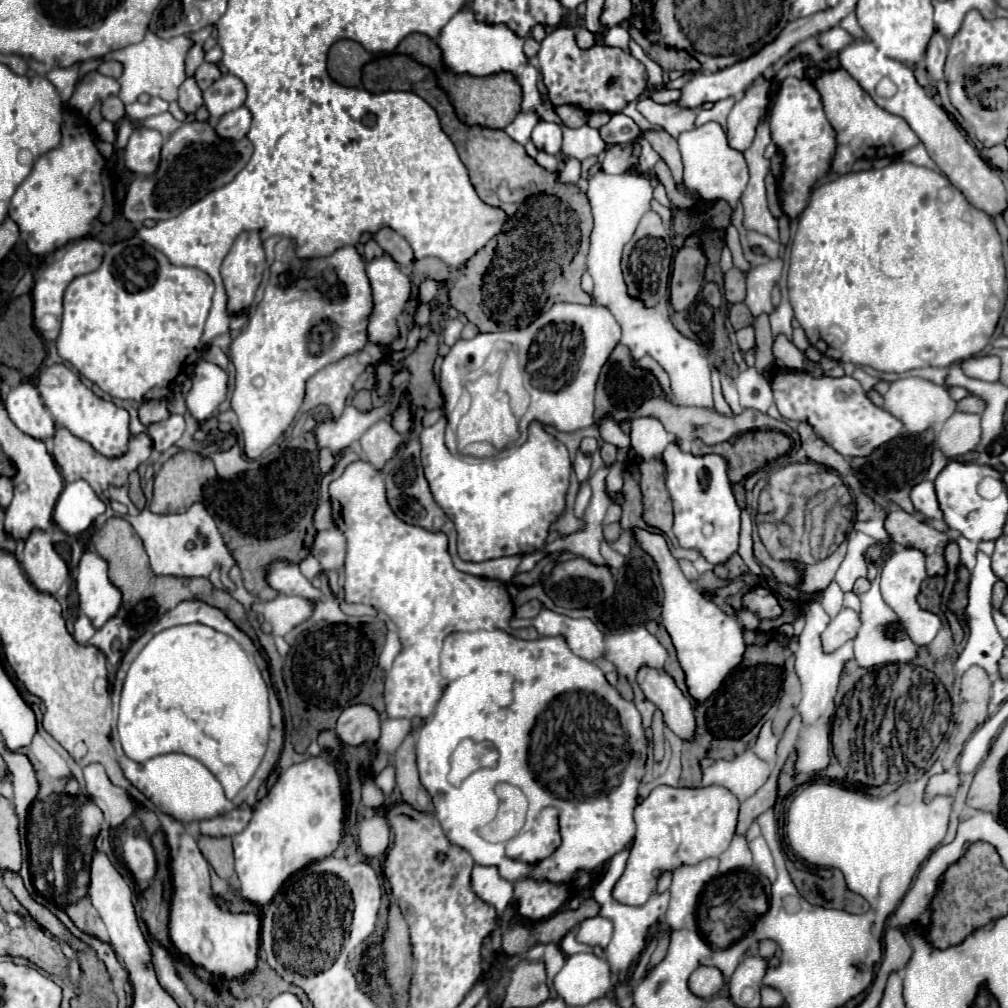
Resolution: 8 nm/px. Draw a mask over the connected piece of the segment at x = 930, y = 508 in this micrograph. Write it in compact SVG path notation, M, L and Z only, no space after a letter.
M922 480L910 490L910 500L914 508L924 514L926 518L942 518L942 512L938 508L938 500L934 494L934 484L930 480Z

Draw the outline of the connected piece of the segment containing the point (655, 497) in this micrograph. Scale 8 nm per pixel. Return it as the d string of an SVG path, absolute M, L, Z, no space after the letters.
M636 458L634 462L638 468L642 468L642 478L640 478L642 504L644 504L642 518L648 528L666 534L672 528L672 502L664 482L666 480L664 462L660 458L658 460Z

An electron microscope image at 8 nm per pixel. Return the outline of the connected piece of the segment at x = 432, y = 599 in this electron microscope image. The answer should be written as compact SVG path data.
M364 460L344 468L344 474L330 482L330 504L334 524L348 540L346 584L348 604L372 604L388 614L398 626L402 652L384 680L384 702L388 718L428 718L446 690L440 672L442 640L450 632L504 630L522 640L536 640L536 628L512 630L508 626L514 604L500 580L478 578L454 568L444 532L430 532L400 520L388 500L380 472Z

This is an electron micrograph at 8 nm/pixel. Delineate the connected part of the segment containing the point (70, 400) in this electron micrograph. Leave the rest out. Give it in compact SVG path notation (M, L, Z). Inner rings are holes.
M54 364L44 368L42 378L38 382L38 392L58 426L68 428L74 436L86 440L104 456L112 458L126 452L130 438L128 412L124 408L118 408L114 402L98 398L90 388L86 388L80 382L80 378L70 368L66 368L64 364Z

